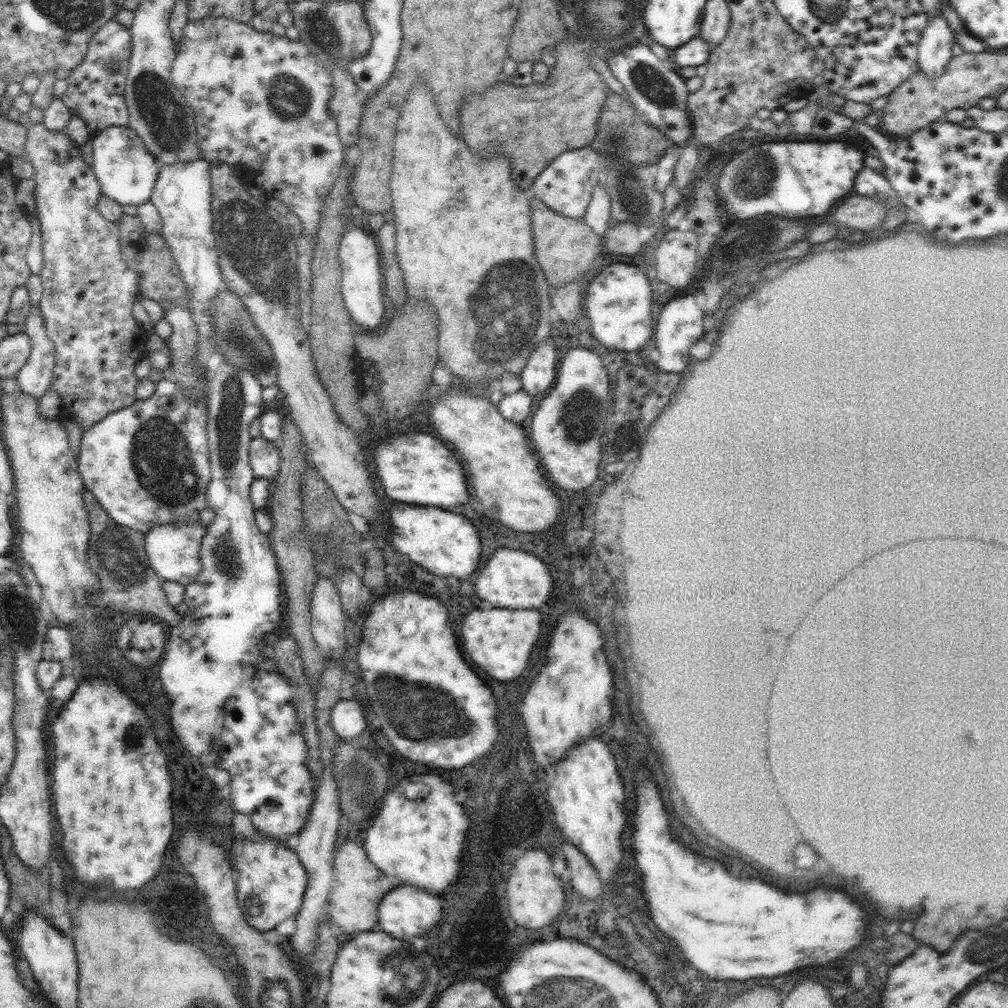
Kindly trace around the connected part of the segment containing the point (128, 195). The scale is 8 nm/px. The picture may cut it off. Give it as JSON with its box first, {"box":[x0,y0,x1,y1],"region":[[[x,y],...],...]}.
{"box":[91,125,159,206],"region":[[[112,125],[101,130],[91,139],[93,144],[92,172],[96,175],[102,194],[119,202],[122,206],[149,202],[159,169],[155,165],[155,156],[147,150],[144,141],[129,126]]]}

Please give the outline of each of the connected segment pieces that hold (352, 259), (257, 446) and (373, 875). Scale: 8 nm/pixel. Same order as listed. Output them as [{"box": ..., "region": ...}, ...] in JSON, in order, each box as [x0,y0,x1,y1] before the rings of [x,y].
[{"box":[338,224,386,330],"region":[[[350,224],[339,242],[338,258],[341,266],[341,298],[354,323],[372,330],[386,324],[383,321],[385,308],[385,282],[381,273],[381,262],[377,241],[360,226]]]},{"box":[249,437,280,480],"region":[[[251,437],[249,465],[255,478],[274,480],[280,470],[280,451],[266,437]]]},{"box":[326,834,401,934],"region":[[[348,834],[347,842],[335,851],[333,870],[336,885],[327,900],[326,912],[330,921],[336,923],[344,932],[357,934],[360,931],[370,931],[376,926],[379,921],[379,902],[401,882],[397,878],[382,874],[378,867],[368,860],[368,855],[356,835]]]}]

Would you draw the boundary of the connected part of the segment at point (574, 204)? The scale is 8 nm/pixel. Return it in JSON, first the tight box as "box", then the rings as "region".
{"box":[530,147,604,218],"region":[[[589,147],[562,152],[536,177],[530,188],[531,194],[562,216],[585,218],[592,191],[599,182],[598,172],[603,163],[604,159],[598,151]]]}

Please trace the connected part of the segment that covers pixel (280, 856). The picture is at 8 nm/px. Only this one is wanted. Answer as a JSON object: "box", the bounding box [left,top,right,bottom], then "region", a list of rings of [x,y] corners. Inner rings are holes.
{"box":[232,832,307,932],"region":[[[260,832],[256,835],[260,835],[260,841],[254,841],[254,836],[238,836],[234,839],[234,842],[242,842],[242,855],[234,855],[232,849],[232,864],[238,905],[243,918],[260,932],[268,932],[274,930],[288,916],[295,916],[300,912],[307,887],[307,872],[289,841]]]}

